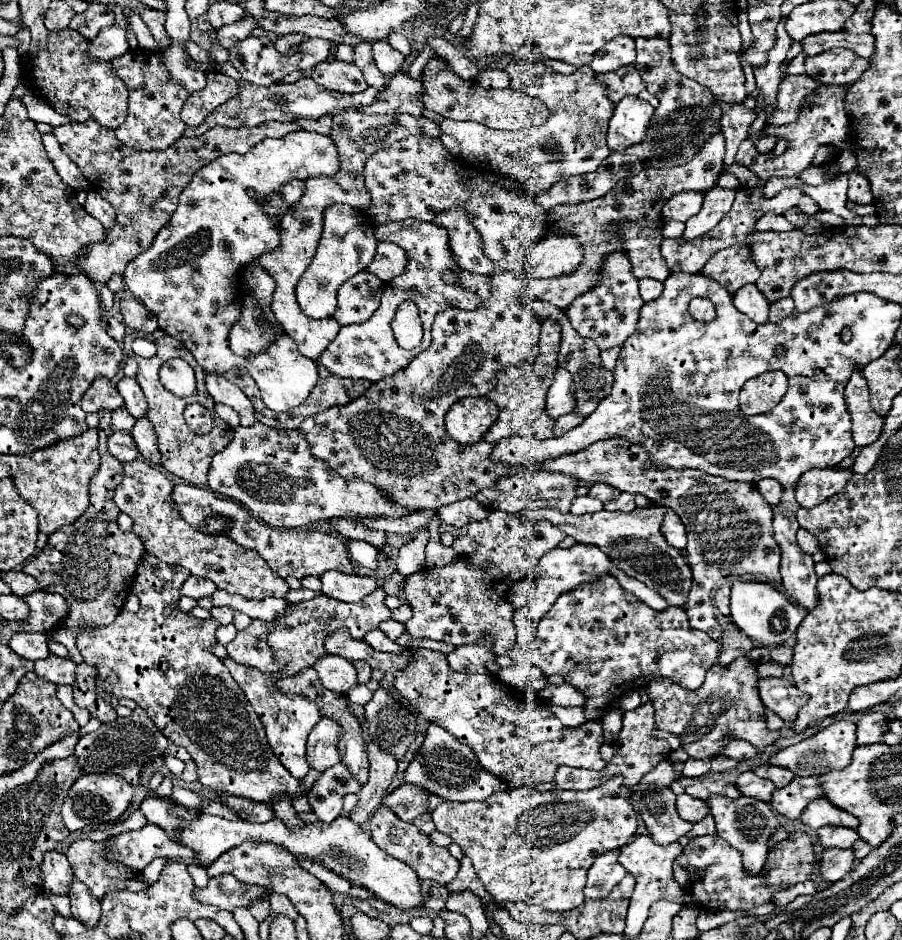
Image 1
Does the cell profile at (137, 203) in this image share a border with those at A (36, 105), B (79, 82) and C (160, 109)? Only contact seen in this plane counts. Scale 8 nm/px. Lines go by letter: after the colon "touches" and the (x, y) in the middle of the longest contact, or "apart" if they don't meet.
A: touches (61, 124)
B: touches (95, 121)
C: touches (143, 149)

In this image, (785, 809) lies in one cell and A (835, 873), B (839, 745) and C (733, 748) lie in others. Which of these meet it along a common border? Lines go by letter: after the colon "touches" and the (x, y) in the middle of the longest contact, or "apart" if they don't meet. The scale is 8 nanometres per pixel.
A: apart
B: touches (807, 776)
C: apart

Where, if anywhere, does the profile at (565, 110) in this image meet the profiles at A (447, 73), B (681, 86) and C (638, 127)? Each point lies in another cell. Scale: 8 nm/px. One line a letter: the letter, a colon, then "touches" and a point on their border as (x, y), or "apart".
A: touches (509, 129)
B: touches (573, 175)
C: touches (607, 130)

